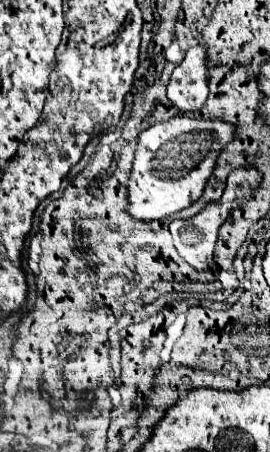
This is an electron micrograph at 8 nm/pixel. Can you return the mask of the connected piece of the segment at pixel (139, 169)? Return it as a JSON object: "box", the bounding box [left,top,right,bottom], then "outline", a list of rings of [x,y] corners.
{"box":[125,116,235,222],"outline":[[[175,116],[169,122],[157,122],[147,130],[143,130],[141,136],[137,138],[137,152],[133,158],[133,168],[127,184],[129,204],[125,206],[125,212],[129,212],[129,216],[133,216],[135,220],[151,222],[151,220],[167,218],[169,214],[191,206],[201,196],[205,182],[215,168],[215,160],[221,148],[231,140],[233,134],[235,128],[223,120],[203,120],[203,118],[197,120],[187,116]]]}

